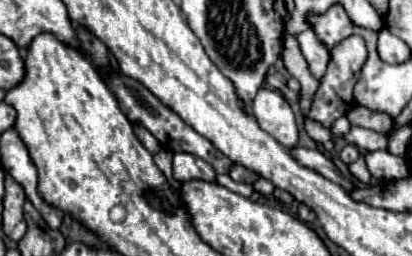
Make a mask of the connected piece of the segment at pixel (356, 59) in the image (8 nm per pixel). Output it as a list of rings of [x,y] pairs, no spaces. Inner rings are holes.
[[[350,35],[350,37],[342,39],[338,45],[332,47],[328,69],[326,69],[326,73],[320,79],[318,91],[312,95],[312,105],[310,105],[310,111],[306,113],[306,119],[312,119],[312,121],[324,125],[326,129],[330,129],[332,123],[338,117],[346,115],[354,107],[352,91],[354,91],[354,85],[360,79],[360,69],[362,69],[366,57],[368,57],[368,51],[366,51],[364,39],[360,35]]]

